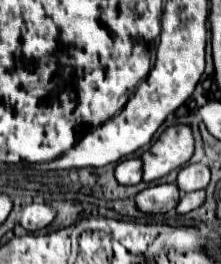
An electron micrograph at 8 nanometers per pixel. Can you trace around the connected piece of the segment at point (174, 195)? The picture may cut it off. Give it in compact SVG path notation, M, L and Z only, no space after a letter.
M158 184L142 190L136 196L138 208L142 212L152 212L152 214L164 214L176 208L178 202L180 202L180 188L176 184Z

